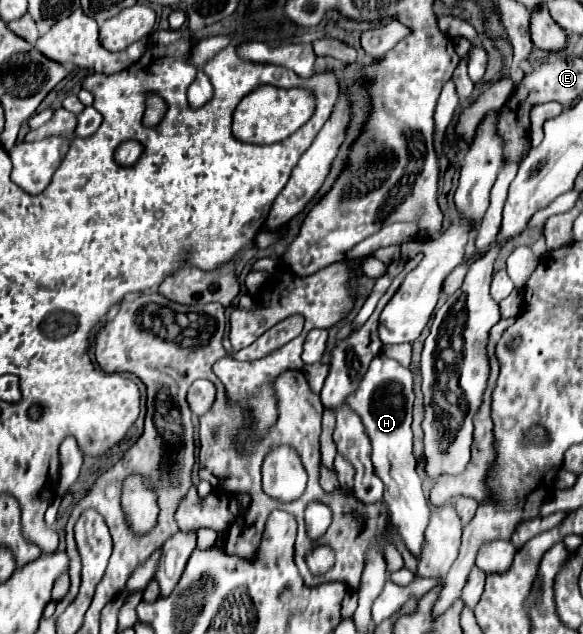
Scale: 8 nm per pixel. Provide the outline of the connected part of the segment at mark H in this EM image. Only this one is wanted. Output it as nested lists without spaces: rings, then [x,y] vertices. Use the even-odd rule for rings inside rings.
[[[378,354],[370,362],[366,378],[362,378],[358,390],[346,398],[346,406],[350,406],[362,418],[366,436],[372,442],[372,462],[376,476],[386,486],[384,502],[390,508],[392,524],[398,528],[406,548],[412,554],[418,554],[424,544],[424,530],[428,526],[430,508],[422,492],[422,480],[416,474],[416,458],[412,454],[412,404],[412,372],[384,354]]]

